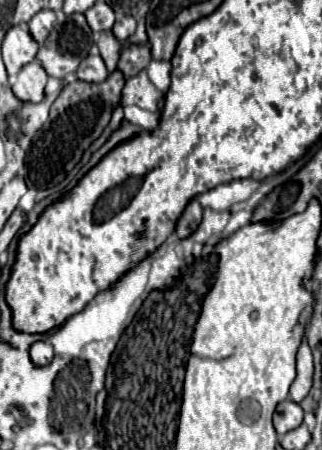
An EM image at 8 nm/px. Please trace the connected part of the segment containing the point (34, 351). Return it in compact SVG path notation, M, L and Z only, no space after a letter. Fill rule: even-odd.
M36 341L36 343L32 343L32 347L30 347L30 357L32 357L32 361L36 361L38 365L44 365L44 363L52 361L54 349L52 349L50 343Z

